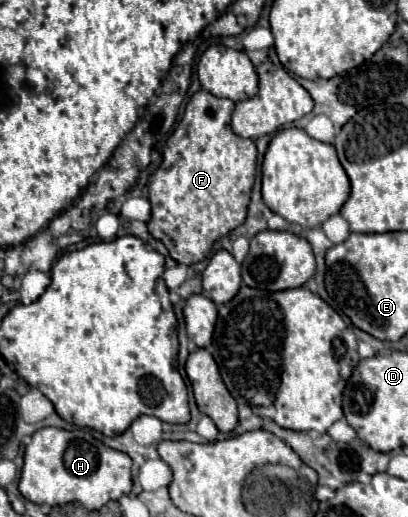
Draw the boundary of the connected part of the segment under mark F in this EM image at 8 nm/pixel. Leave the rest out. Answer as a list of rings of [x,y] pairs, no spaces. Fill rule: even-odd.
[[[198,90],[162,150],[162,162],[148,178],[152,216],[148,232],[160,240],[178,264],[206,258],[218,236],[226,236],[246,218],[256,174],[256,144],[230,130],[234,102]]]

